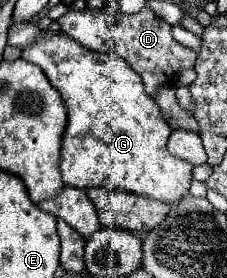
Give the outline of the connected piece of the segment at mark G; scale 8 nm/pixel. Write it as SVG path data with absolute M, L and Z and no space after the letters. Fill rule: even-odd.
M41 31L41 39L35 45L23 49L21 57L45 71L51 85L59 89L67 107L69 121L61 147L61 175L69 187L85 191L91 187L107 187L111 191L137 193L165 203L177 203L189 193L193 165L173 157L167 151L167 139L173 129L165 123L157 103L145 93L139 75L117 53L93 53L71 41L65 33Z

